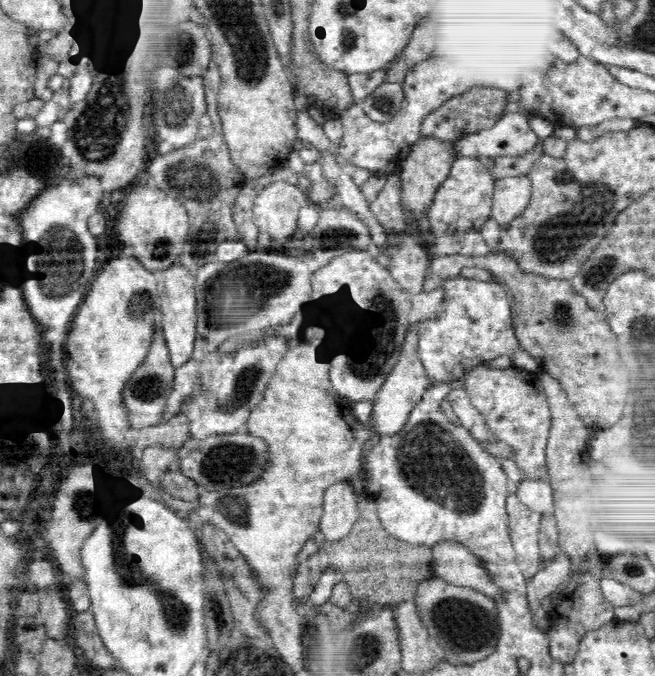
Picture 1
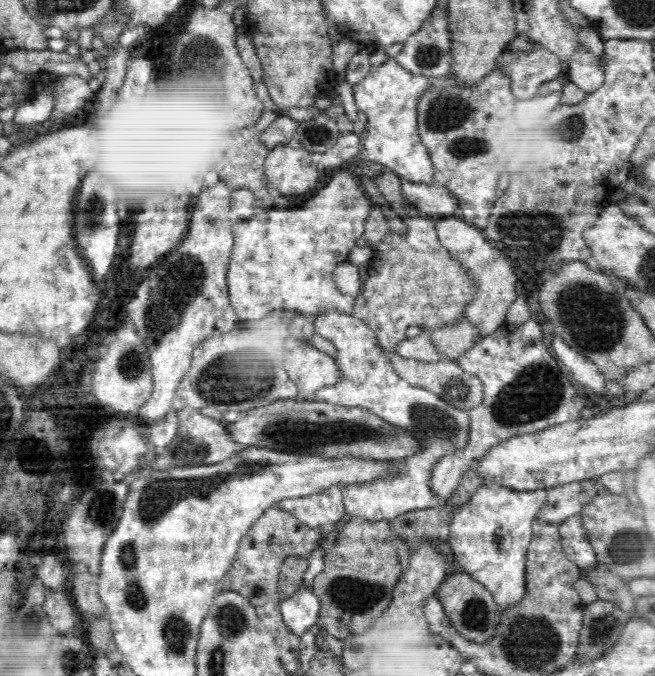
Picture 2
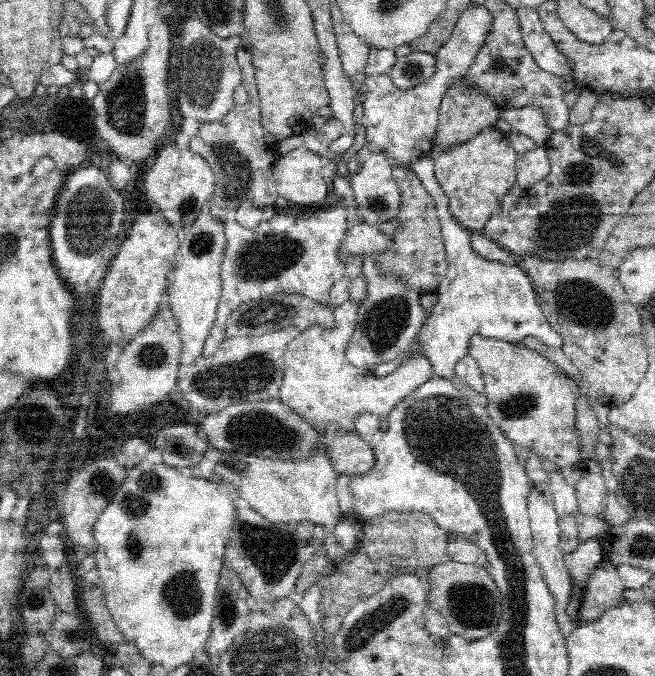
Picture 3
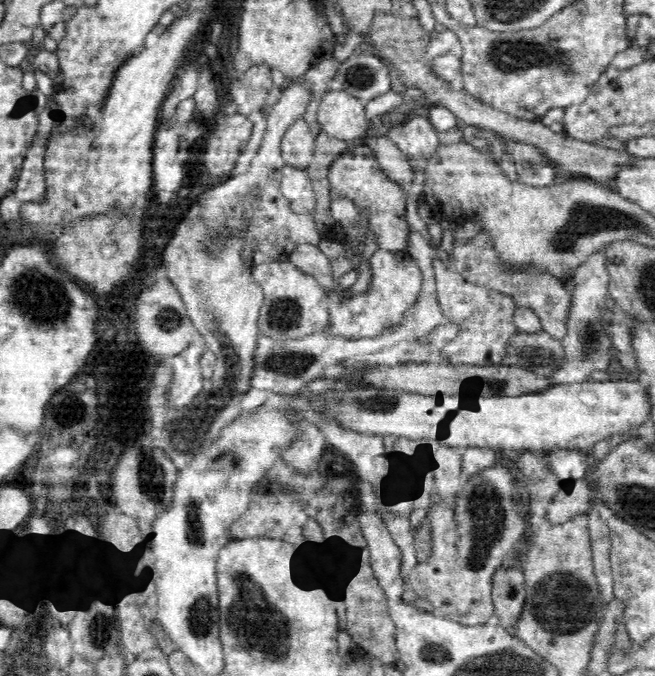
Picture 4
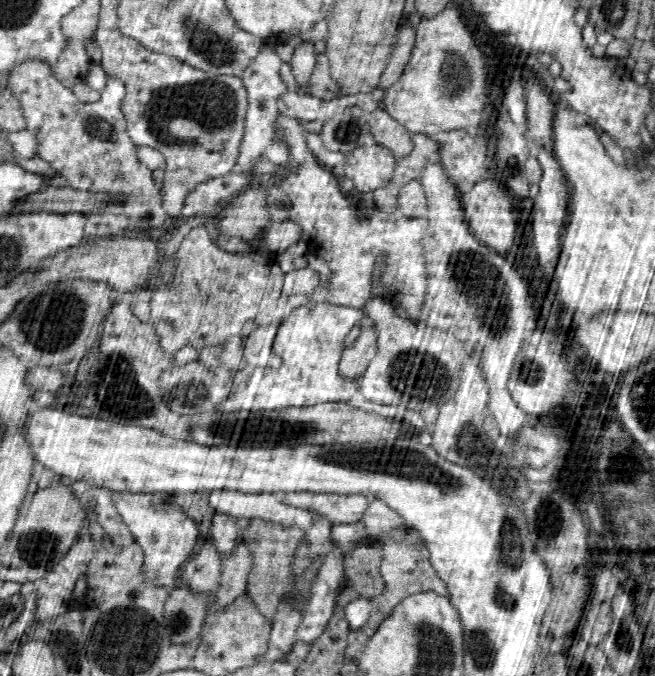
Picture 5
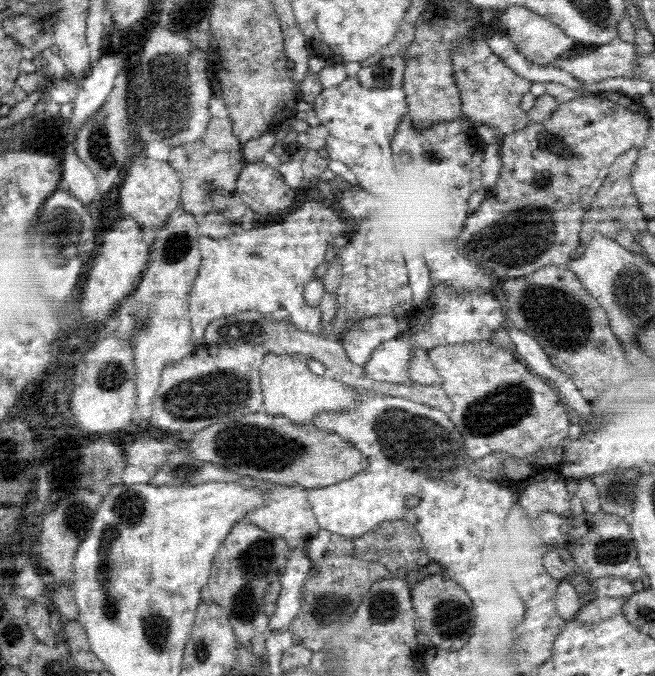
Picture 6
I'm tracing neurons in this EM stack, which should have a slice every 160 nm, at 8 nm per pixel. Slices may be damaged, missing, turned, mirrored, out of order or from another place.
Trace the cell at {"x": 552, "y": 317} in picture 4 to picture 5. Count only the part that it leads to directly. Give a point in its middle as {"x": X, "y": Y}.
{"x": 217, "y": 292}

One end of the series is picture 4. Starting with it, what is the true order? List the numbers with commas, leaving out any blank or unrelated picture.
4, 5, 2, 6, 3, 1

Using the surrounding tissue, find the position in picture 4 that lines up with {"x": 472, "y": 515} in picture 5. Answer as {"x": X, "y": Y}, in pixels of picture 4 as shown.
{"x": 224, "y": 458}

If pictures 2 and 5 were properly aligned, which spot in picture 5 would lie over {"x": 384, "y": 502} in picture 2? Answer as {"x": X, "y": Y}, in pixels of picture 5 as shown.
{"x": 270, "y": 502}

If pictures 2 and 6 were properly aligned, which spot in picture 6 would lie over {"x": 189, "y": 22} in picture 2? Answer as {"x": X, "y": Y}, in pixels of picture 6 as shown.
{"x": 152, "y": 40}

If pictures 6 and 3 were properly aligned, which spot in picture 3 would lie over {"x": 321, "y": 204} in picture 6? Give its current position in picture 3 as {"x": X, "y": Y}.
{"x": 353, "y": 191}

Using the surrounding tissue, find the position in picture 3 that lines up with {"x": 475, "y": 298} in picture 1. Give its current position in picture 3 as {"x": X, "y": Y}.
{"x": 497, "y": 274}

